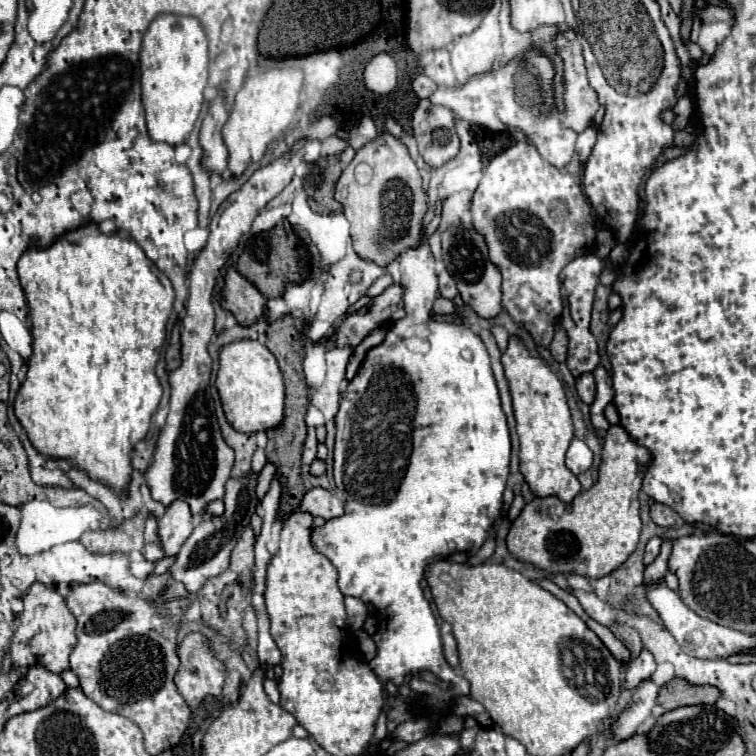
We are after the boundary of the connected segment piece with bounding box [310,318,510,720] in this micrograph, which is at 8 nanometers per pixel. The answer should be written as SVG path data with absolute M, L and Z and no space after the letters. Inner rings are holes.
M428 320L424 322L424 340L420 344L410 344L414 338L412 334L400 340L400 336L394 332L394 328L388 332L388 336L384 338L382 344L370 348L354 376L354 380L348 384L348 388L342 394L340 400L340 410L336 414L336 446L334 446L334 480L342 480L344 482L344 490L348 494L346 498L346 512L340 518L332 518L328 520L322 528L314 528L312 530L312 546L314 550L318 550L320 554L324 554L338 570L338 588L344 596L358 596L368 604L374 604L380 620L378 622L378 630L374 632L374 642L376 642L376 656L370 660L370 668L372 670L398 670L404 674L410 674L410 688L420 696L420 706L426 708L426 714L436 720L436 706L448 706L454 698L460 696L468 696L470 694L470 684L464 676L456 674L452 670L452 666L446 662L444 652L442 652L442 640L440 640L440 628L438 622L430 610L430 602L424 598L424 590L420 586L426 568L434 562L440 560L448 554L454 552L466 552L468 556L476 554L480 550L480 546L484 544L484 540L492 534L492 526L498 518L502 518L502 492L506 488L506 480L510 474L510 434L508 434L508 426L506 426L506 416L502 412L500 406L500 396L498 396L498 388L492 376L492 368L490 368L490 358L486 352L484 342L466 326L466 324L448 324L448 322L438 322L438 320ZM420 672L430 672L436 676L436 682L426 682L422 680L418 674Z

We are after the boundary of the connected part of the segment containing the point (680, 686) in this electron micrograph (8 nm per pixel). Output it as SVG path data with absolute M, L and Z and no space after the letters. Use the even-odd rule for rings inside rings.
M672 678L662 686L658 702L666 710L672 710L690 704L714 704L720 696L722 692L716 686L690 686L682 678Z

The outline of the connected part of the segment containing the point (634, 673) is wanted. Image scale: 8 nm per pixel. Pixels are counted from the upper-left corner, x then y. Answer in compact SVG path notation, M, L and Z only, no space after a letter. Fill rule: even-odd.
M644 648L638 658L630 660L630 664L628 664L628 668L626 668L626 678L624 678L622 686L624 686L624 688L636 688L638 682L650 678L650 676L654 674L654 670L656 670L654 656Z

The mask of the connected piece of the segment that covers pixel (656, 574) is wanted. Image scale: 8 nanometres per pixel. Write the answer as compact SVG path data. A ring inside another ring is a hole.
M666 540L666 542L662 544L662 550L660 550L658 558L656 558L650 566L646 566L646 570L644 570L644 584L646 584L646 586L664 580L664 574L666 574L666 570L668 570L670 550L672 550L672 542Z

